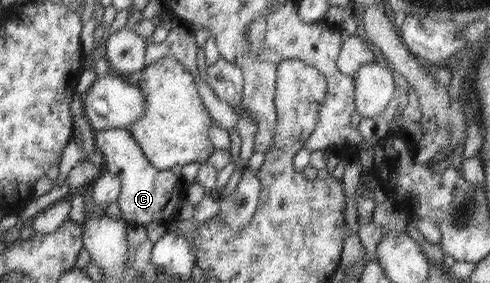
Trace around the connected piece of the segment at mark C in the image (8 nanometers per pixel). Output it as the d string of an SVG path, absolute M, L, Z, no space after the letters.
M128 129L93 130L94 146L103 154L103 170L115 174L122 180L122 192L117 200L121 209L121 220L131 226L147 226L151 222L173 221L179 212L179 190L181 180L175 174L161 174L147 158L138 140Z

